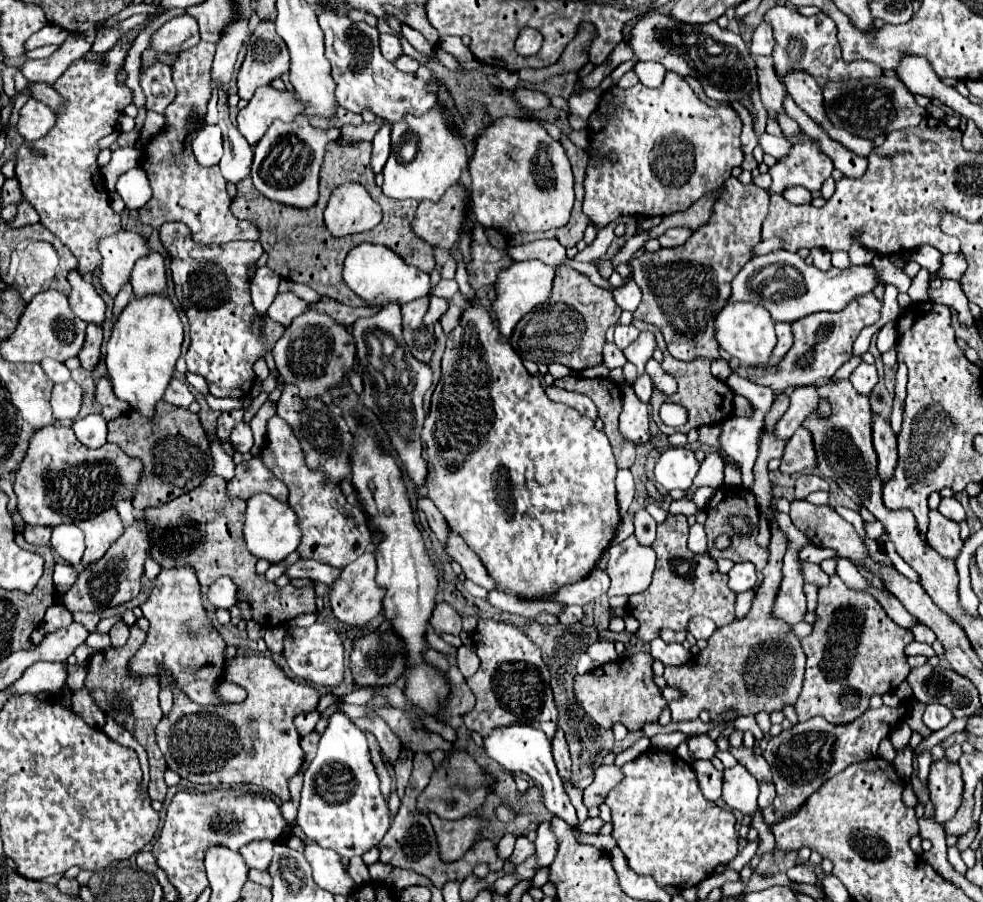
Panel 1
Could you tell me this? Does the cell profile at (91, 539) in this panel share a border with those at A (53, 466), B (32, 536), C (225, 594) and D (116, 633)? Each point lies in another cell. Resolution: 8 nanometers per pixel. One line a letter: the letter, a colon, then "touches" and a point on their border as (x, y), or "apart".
A: touches (96, 515)
B: apart
C: apart
D: apart

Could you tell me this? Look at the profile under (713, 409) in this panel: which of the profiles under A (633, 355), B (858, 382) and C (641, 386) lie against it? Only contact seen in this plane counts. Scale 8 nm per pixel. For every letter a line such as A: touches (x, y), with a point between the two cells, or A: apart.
A: touches (653, 336)
B: apart
C: touches (651, 394)

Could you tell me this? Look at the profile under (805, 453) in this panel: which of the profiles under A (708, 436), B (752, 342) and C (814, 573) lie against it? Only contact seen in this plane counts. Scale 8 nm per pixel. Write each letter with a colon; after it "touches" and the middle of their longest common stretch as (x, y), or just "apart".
A: apart
B: apart
C: apart

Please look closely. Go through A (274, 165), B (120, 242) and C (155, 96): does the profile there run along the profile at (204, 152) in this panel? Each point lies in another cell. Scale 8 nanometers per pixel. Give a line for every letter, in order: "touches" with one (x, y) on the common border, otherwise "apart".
A: apart
B: apart
C: apart

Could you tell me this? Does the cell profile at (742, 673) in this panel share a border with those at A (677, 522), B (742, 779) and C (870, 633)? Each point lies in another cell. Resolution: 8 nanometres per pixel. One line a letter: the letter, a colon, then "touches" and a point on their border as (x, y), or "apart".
A: touches (726, 624)
B: apart
C: touches (804, 670)

